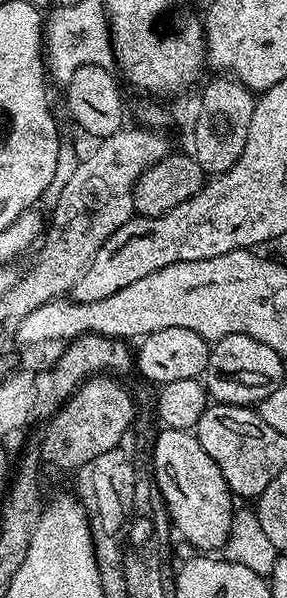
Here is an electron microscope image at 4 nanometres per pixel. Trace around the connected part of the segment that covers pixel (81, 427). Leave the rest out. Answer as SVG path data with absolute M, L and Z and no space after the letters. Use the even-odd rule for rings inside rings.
M95 375L80 385L54 416L46 422L43 446L38 452L44 466L78 471L99 455L119 445L119 440L132 428L137 408L128 386L111 375ZM117 380L117 381L114 381Z

